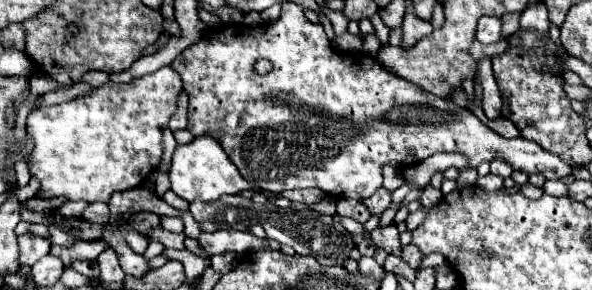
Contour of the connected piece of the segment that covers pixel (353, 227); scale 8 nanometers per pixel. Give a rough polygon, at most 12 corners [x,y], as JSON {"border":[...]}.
{"border":[[333,215],[352,234],[356,245],[364,239],[362,224],[351,218]]}

